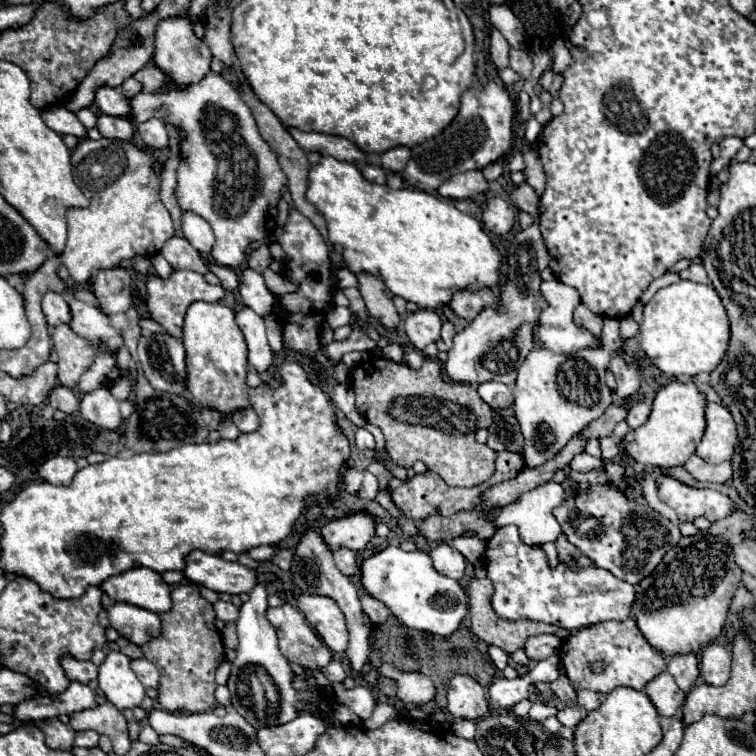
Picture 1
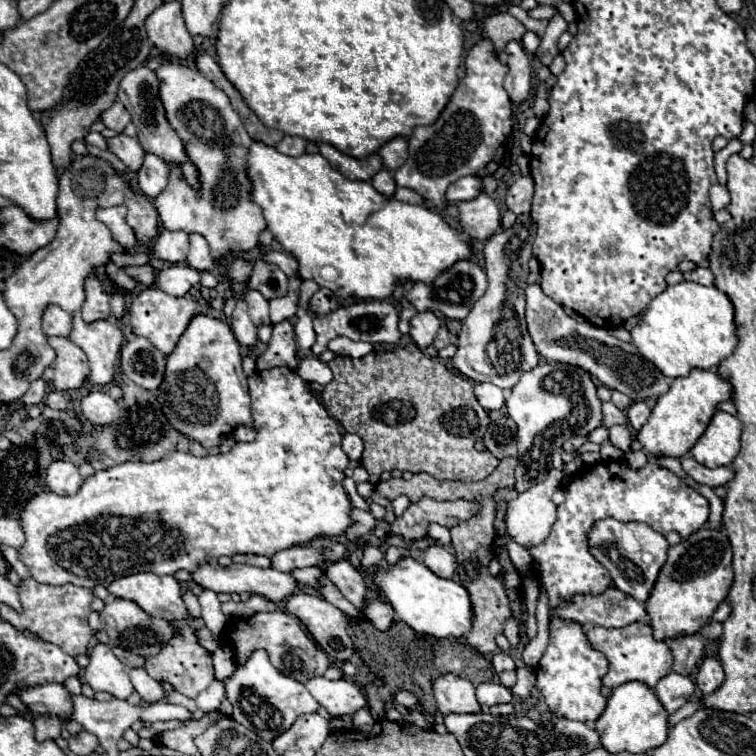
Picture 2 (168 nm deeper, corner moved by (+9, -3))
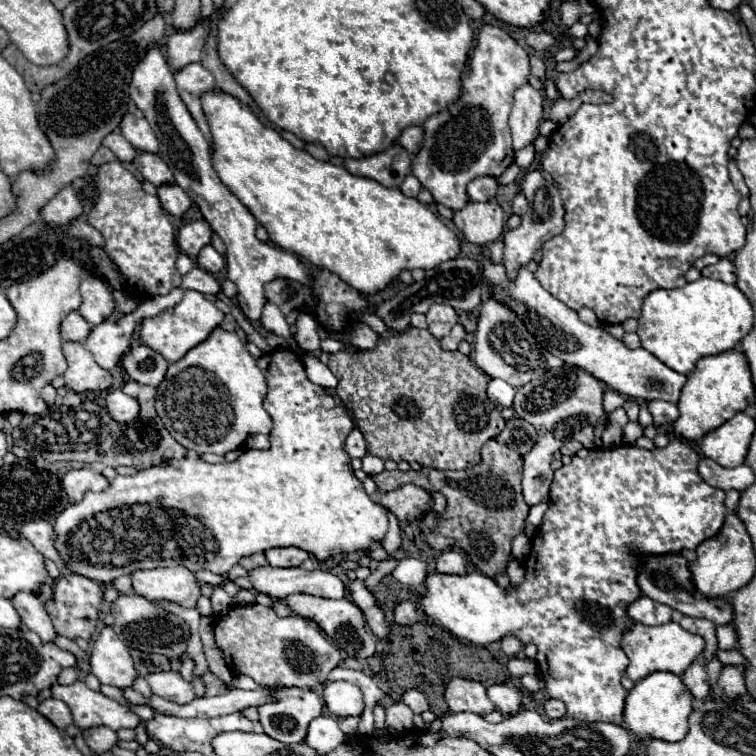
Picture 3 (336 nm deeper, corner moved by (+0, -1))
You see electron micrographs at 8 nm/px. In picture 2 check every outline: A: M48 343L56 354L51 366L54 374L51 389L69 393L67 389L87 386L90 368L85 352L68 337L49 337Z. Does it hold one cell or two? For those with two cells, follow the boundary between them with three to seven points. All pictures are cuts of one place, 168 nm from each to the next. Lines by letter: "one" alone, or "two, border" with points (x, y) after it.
A: one

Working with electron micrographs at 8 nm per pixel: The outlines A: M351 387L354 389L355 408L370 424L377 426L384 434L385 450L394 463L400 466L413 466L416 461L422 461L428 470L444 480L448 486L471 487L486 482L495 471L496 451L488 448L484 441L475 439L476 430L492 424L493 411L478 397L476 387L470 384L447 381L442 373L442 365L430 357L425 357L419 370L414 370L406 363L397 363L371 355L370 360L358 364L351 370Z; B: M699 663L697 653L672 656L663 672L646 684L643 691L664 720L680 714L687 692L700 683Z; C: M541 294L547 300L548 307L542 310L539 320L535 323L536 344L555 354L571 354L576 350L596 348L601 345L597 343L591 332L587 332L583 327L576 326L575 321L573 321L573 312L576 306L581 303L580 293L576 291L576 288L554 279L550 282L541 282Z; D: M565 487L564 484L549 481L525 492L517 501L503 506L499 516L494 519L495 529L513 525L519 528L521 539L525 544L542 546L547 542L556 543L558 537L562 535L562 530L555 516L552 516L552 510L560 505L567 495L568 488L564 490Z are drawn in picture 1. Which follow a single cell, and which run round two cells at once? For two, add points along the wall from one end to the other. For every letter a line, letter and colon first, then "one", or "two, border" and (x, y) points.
A: one
B: two, border (666, 668), (675, 683), (686, 693)
C: one
D: one

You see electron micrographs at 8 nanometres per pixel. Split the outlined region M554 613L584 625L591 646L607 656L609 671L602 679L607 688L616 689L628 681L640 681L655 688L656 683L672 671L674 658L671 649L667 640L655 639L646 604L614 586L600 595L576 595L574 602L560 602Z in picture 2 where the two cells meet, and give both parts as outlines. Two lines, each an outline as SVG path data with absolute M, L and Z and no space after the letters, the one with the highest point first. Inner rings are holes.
M614 586L600 595L576 595L574 602L560 602L554 613L584 627L620 628L648 618L646 604Z
M649 618L631 623L626 627L608 628L603 626L585 627L591 646L604 652L609 663L609 671L603 677L605 687L616 689L628 681L640 681L655 688L662 677L672 671L674 658L667 640L655 639Z

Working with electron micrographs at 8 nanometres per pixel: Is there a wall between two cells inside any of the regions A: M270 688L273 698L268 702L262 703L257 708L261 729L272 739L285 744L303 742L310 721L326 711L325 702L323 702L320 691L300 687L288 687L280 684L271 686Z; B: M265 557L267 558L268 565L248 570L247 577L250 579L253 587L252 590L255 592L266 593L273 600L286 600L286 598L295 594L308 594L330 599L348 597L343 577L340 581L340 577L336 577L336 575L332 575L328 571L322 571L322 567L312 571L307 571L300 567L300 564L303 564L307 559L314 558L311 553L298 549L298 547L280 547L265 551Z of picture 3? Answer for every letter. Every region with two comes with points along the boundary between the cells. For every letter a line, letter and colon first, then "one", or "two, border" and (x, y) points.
A: one
B: two, border (268, 564), (283, 567), (299, 566)

